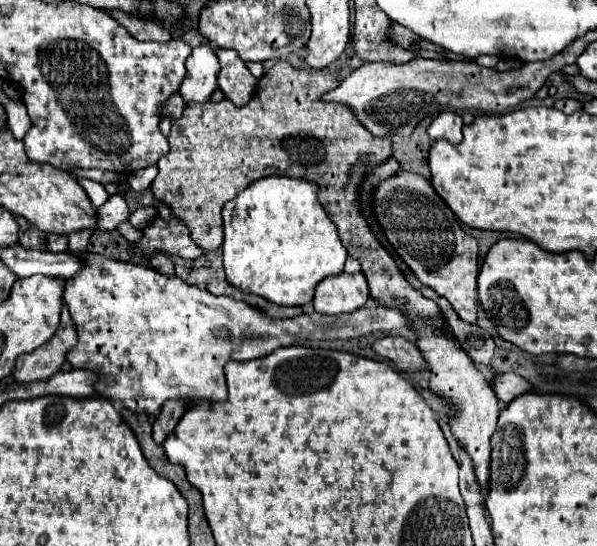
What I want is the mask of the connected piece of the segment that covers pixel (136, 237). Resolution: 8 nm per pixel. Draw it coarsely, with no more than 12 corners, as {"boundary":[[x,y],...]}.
{"boundary":[[130,221],[118,225],[118,231],[128,241],[140,241],[144,237],[142,229],[130,225]]}

